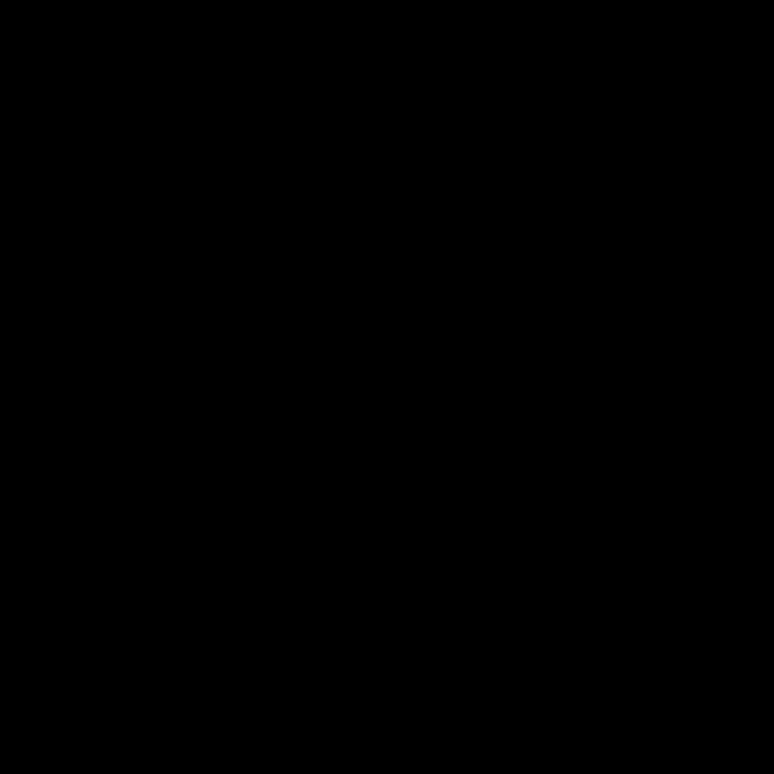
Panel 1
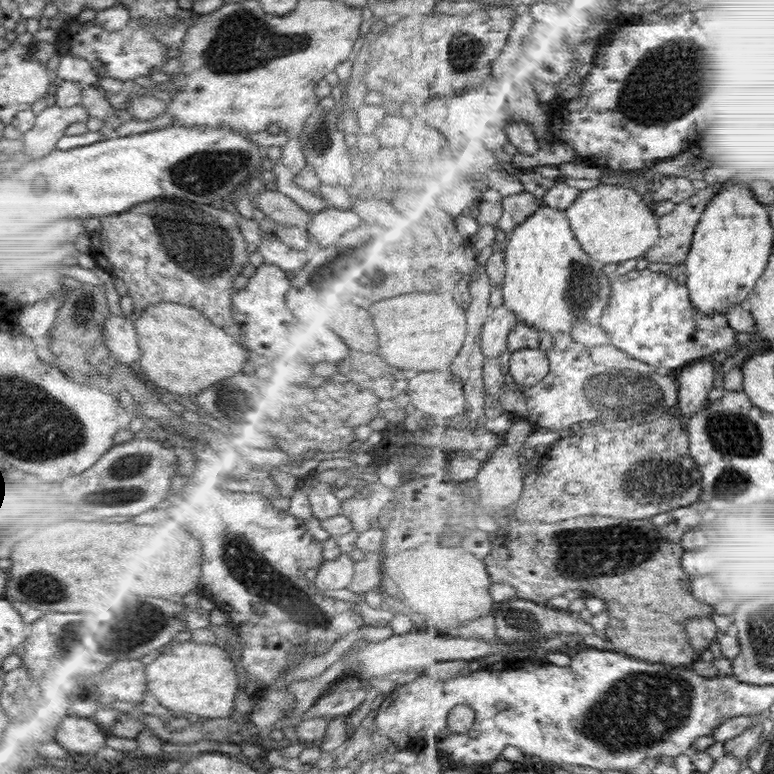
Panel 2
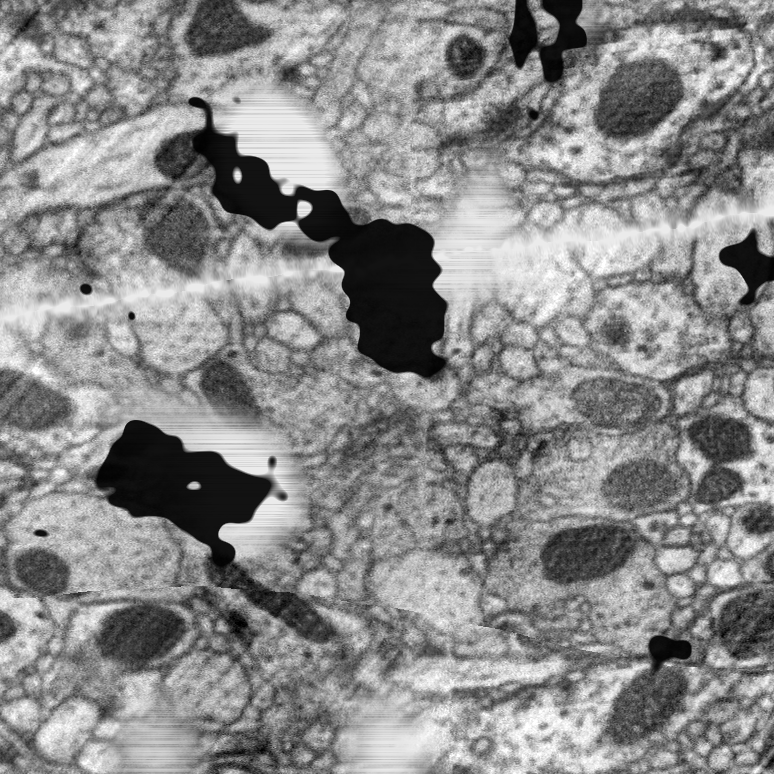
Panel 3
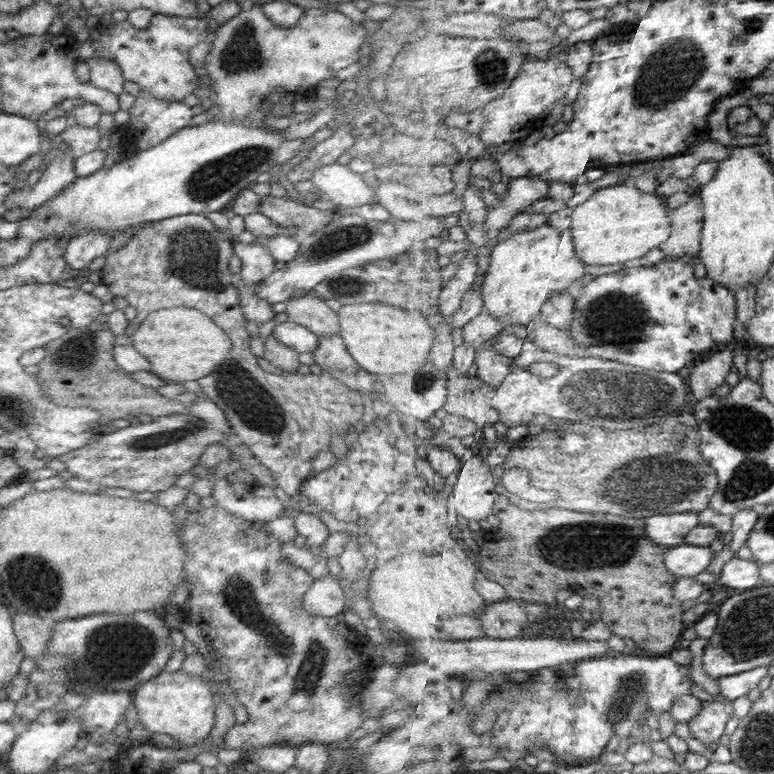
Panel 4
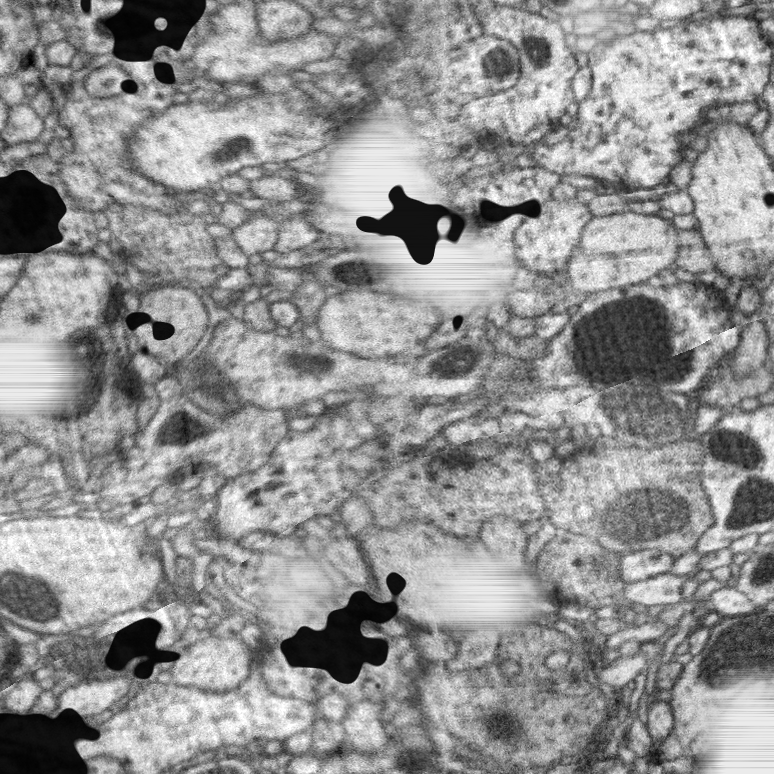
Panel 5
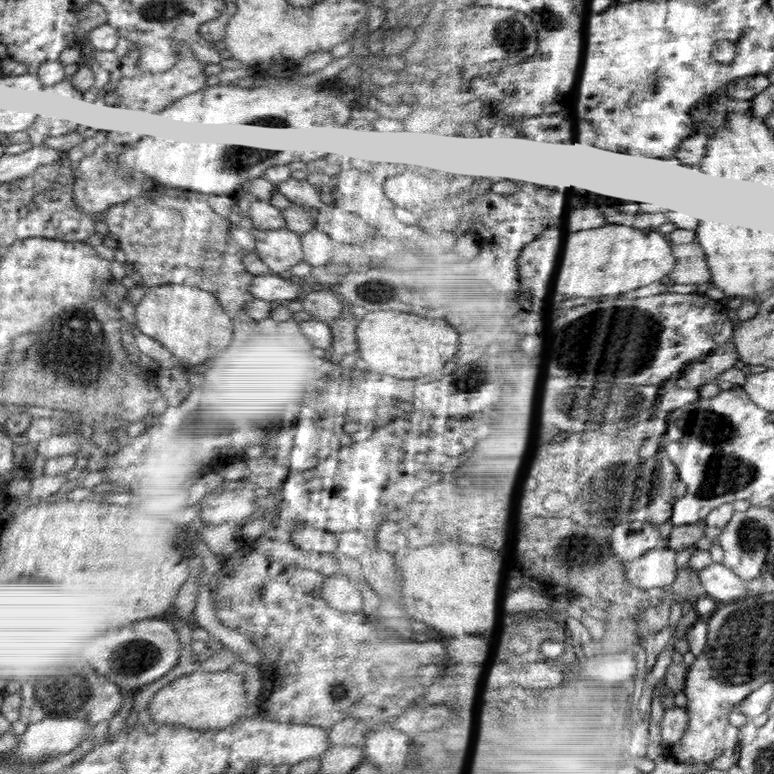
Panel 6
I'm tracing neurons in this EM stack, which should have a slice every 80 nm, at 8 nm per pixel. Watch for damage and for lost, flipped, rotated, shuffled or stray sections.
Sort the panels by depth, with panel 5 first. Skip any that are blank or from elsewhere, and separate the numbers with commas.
5, 6, 4, 3, 2

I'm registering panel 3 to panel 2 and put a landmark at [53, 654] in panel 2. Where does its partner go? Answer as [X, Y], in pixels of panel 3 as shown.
[82, 651]

